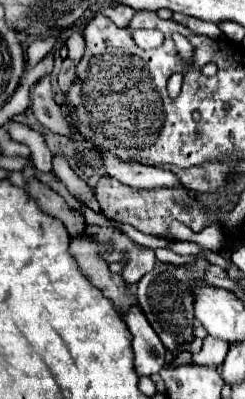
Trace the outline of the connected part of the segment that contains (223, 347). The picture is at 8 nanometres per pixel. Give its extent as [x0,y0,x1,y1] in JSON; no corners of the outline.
[192,337,228,367]

